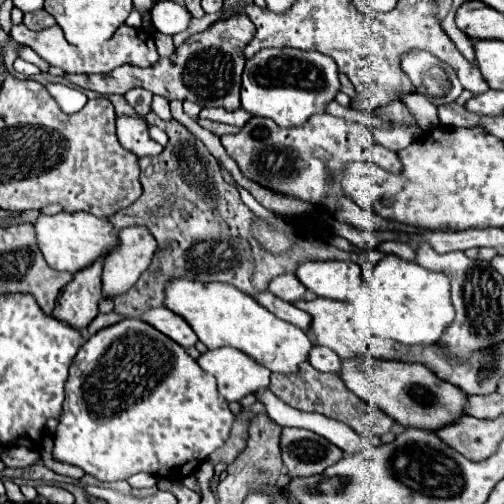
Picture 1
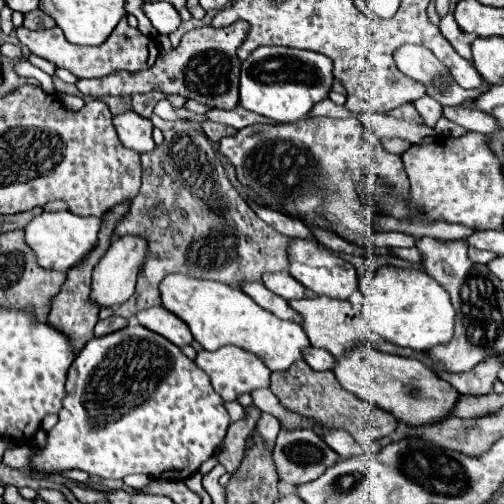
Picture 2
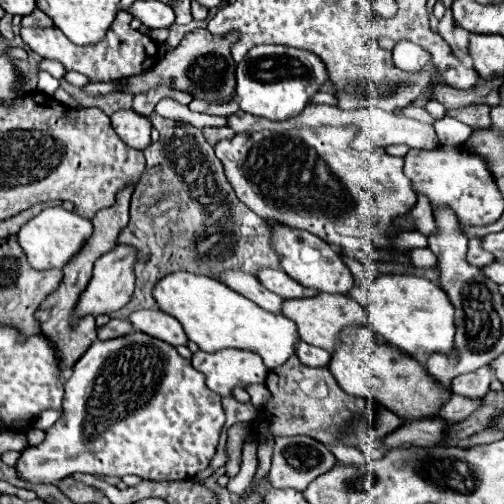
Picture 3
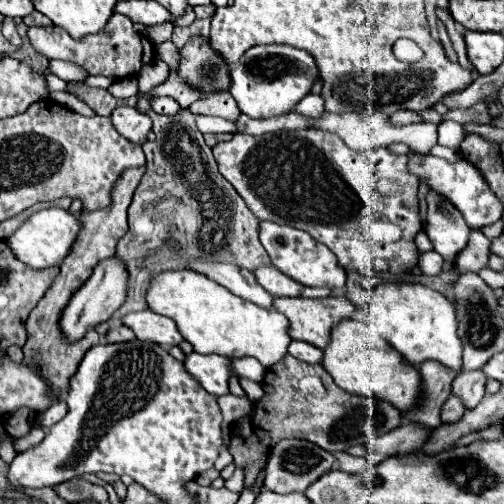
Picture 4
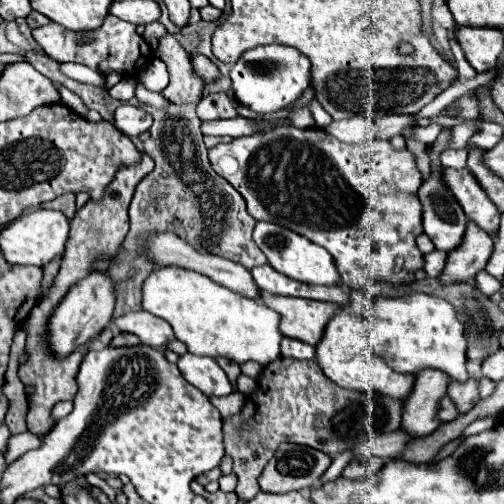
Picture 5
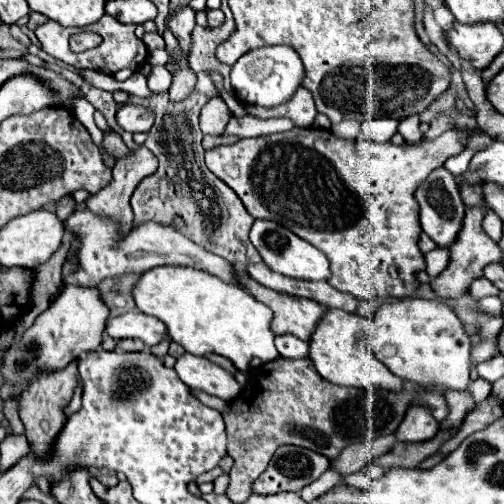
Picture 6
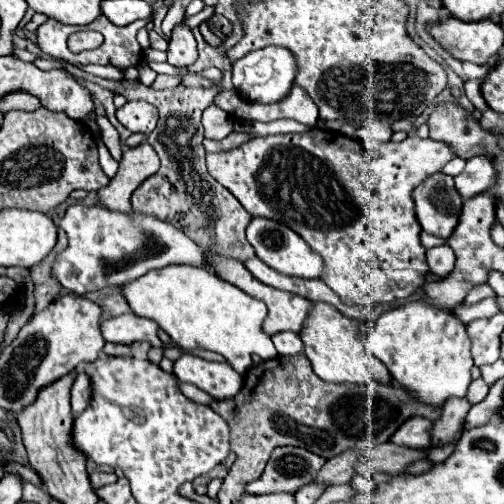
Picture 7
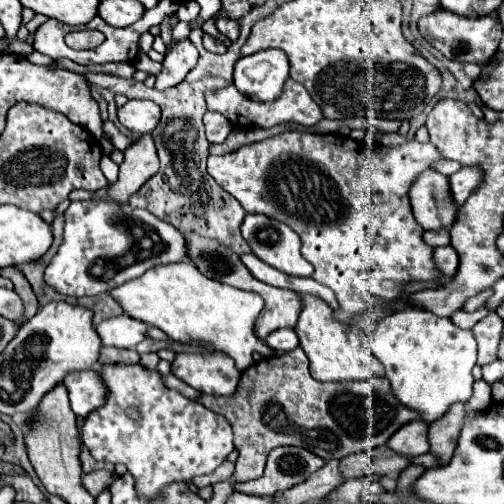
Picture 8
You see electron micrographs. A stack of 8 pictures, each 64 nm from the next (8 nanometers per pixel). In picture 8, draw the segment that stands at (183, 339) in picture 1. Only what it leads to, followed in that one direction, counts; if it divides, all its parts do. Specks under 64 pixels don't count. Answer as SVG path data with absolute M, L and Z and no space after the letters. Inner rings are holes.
M128 314L118 318L108 318L96 326L104 346L116 348L134 348L138 342L148 338L148 324L140 320L132 320Z

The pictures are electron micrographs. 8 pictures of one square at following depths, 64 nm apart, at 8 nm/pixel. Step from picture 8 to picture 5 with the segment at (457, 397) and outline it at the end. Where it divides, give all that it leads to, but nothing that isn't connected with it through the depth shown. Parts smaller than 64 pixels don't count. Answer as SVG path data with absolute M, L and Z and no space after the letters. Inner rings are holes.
M412 292L400 298L388 298L378 296L373 301L372 316L369 320L362 318L362 330L368 336L368 342L374 346L374 350L388 360L388 364L396 372L412 372L416 374L422 368L438 368L444 370L450 380L466 380L466 338L464 338L464 326L458 320L458 314L454 306L446 300L440 300L438 296L424 294L424 292Z

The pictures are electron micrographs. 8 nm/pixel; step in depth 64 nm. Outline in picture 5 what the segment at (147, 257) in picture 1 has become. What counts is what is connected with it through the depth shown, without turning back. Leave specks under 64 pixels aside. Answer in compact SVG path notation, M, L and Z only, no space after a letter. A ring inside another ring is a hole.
M92 272L86 280L72 286L48 322L52 352L58 356L66 356L80 344L88 342L92 336L98 336L98 332L104 330L106 324L112 320L112 312L116 306L114 294L116 292L112 292L112 278L108 272Z

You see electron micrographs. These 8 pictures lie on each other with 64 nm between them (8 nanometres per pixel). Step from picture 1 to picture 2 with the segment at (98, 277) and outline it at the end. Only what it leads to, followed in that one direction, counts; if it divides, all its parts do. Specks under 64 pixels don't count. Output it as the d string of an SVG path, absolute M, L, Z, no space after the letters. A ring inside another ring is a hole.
M128 202L112 208L106 216L104 216L104 224L102 224L102 230L100 230L100 244L88 254L86 260L82 260L76 268L72 268L68 272L68 280L64 282L60 294L52 300L52 310L50 310L50 316L48 316L48 324L52 324L54 328L66 332L70 338L72 338L72 344L76 348L76 352L88 342L94 338L92 334L92 328L94 324L98 322L98 310L100 306L90 300L90 284L92 284L92 272L96 268L96 264L100 262L100 258L106 254L108 246L110 246L110 236L112 236L112 230L114 230L114 224L124 216L124 212L128 212Z

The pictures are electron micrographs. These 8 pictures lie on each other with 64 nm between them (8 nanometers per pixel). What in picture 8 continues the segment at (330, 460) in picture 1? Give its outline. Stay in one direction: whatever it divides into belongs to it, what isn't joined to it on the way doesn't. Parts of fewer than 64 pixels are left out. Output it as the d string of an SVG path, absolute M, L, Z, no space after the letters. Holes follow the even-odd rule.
M280 446L270 452L262 478L236 484L236 490L244 494L274 496L304 482L310 474L314 474L322 466L324 460L304 448Z

